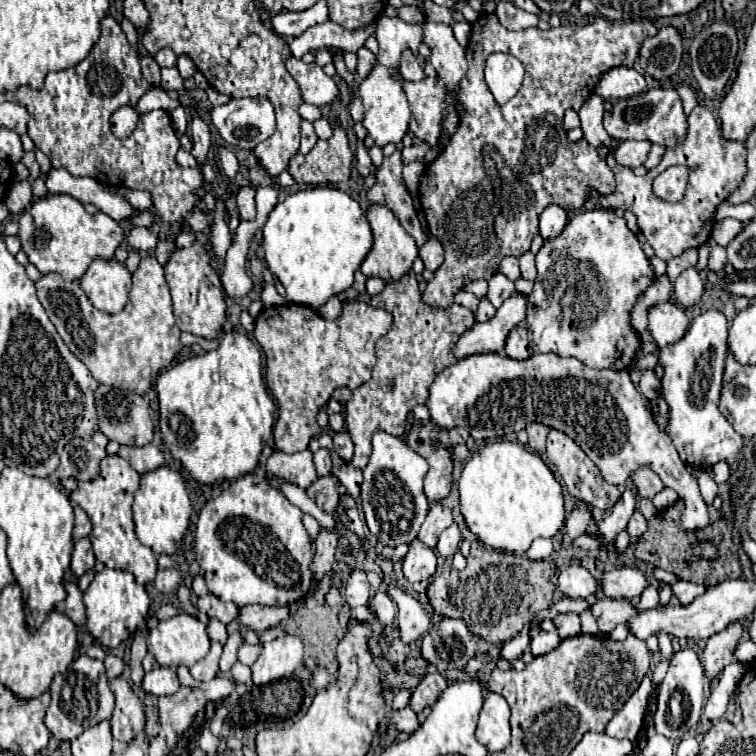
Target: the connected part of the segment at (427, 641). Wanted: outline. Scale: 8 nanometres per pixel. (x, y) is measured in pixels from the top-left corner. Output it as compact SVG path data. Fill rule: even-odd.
M444 618L422 638L422 656L442 674L450 668L464 668L476 652L478 644L464 620Z

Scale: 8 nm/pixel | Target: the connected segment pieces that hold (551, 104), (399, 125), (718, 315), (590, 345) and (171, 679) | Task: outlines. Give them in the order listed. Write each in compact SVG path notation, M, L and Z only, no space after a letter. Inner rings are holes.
M482 14L474 24L472 24L472 34L470 34L470 42L468 42L468 48L466 48L466 60L468 60L468 74L466 78L462 80L462 92L460 92L460 104L464 108L464 112L460 114L460 126L456 130L456 134L452 136L450 144L438 154L438 158L434 162L430 162L420 178L420 202L422 202L422 208L424 208L424 214L426 214L426 220L428 220L428 226L430 226L430 232L436 236L436 240L444 246L444 264L434 272L434 280L428 282L424 294L422 294L422 300L424 304L432 306L432 308L448 308L452 306L452 298L456 292L462 290L462 286L468 282L468 280L480 280L480 278L486 278L490 280L496 270L498 270L498 264L504 256L512 254L512 256L522 256L524 252L530 250L530 242L534 236L538 236L538 218L542 214L544 208L548 208L550 204L558 204L562 206L566 212L574 212L578 210L586 196L588 196L588 188L594 188L598 194L612 194L612 190L616 188L616 180L614 180L614 174L612 170L608 168L606 160L602 160L596 152L594 146L590 146L586 140L580 140L580 142L570 142L566 138L566 130L562 126L562 118L564 118L564 112L568 108L574 108L574 110L580 110L580 106L586 102L586 98L594 92L594 86L596 82L600 80L600 76L604 72L608 72L610 68L614 66L632 66L638 52L640 52L640 46L644 42L644 38L648 36L654 36L658 32L658 28L650 22L650 20L636 20L636 22L624 22L624 20L616 20L616 22L610 22L606 18L596 18L592 24L586 24L586 26L558 26L558 28L550 28L550 30L540 30L540 28L526 28L526 30L520 30L520 32L512 32L512 30L506 30L498 18L494 14ZM492 52L508 52L518 58L524 68L526 68L526 76L518 94L508 100L504 106L500 106L498 102L492 100L492 94L484 82L484 62L486 58L492 54Z
M386 18L376 22L376 38L380 44L380 52L376 56L376 66L372 68L370 76L358 88L358 94L364 104L364 128L374 138L376 146L396 144L404 138L410 122L410 104L406 100L400 76L400 58L404 50L412 50L418 54L418 46L422 44L424 36L424 22L422 24L408 24L402 18Z
M710 308L696 316L686 336L660 350L660 364L664 366L662 394L670 406L670 420L666 426L682 462L698 468L708 468L720 460L732 464L742 450L742 436L730 426L718 410L722 374L726 360L728 320L722 310Z
M586 210L570 216L562 234L554 240L546 240L536 254L536 268L538 276L528 296L532 306L528 306L524 320L532 350L536 354L556 352L560 356L574 356L598 370L628 368L640 350L640 334L632 326L630 312L644 290L654 282L654 270L624 218L618 218L612 210Z
M162 666L152 668L150 672L144 674L144 680L142 680L142 690L152 696L170 696L178 692L178 688L180 688L180 682L176 678L174 668L162 668Z

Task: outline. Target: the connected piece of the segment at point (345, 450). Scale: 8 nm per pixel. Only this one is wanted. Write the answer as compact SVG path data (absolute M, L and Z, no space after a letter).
M342 430L342 432L334 434L332 442L334 442L334 452L336 452L342 460L348 462L348 460L352 458L352 454L354 454L354 444L352 444L352 440L350 440L350 434L348 434L346 430Z

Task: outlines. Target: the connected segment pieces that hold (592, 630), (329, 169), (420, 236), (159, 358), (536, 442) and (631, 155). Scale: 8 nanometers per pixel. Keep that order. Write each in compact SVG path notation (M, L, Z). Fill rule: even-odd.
M582 612L580 614L580 620L582 620L582 632L584 634L592 634L592 636L598 636L600 634L600 630L596 626L596 620L592 618L590 612Z
M330 120L330 128L332 136L328 140L318 140L306 156L296 154L290 160L288 172L298 184L338 184L350 178L354 154L346 130L340 120Z
M398 152L384 158L382 168L378 170L378 182L368 190L368 200L372 204L382 204L392 210L392 214L398 218L402 228L416 240L416 246L420 248L424 244L424 232L420 228L410 192L402 184L402 156Z
M144 256L138 270L132 274L132 282L134 282L134 286L130 292L130 302L124 306L124 310L120 314L112 314L112 316L96 310L90 304L88 296L84 294L84 290L78 284L78 280L66 282L58 274L46 274L36 282L36 292L38 292L38 300L42 302L50 322L56 326L64 344L70 348L70 352L78 360L82 360L86 364L90 374L100 384L108 384L108 386L132 390L136 394L144 394L152 386L152 380L158 376L158 372L164 370L166 366L170 366L174 356L182 350L182 342L180 342L180 330L174 322L172 300L170 300L168 284L164 278L164 266L160 266L160 262L156 262L154 256Z
M532 422L532 424L526 426L526 432L528 432L528 446L530 446L534 452L542 454L542 452L546 450L546 436L548 436L548 430L550 430L548 426L538 424L538 422Z
M626 140L614 150L614 158L618 164L626 168L636 168L642 166L648 158L650 152L650 142L638 142L638 140Z

